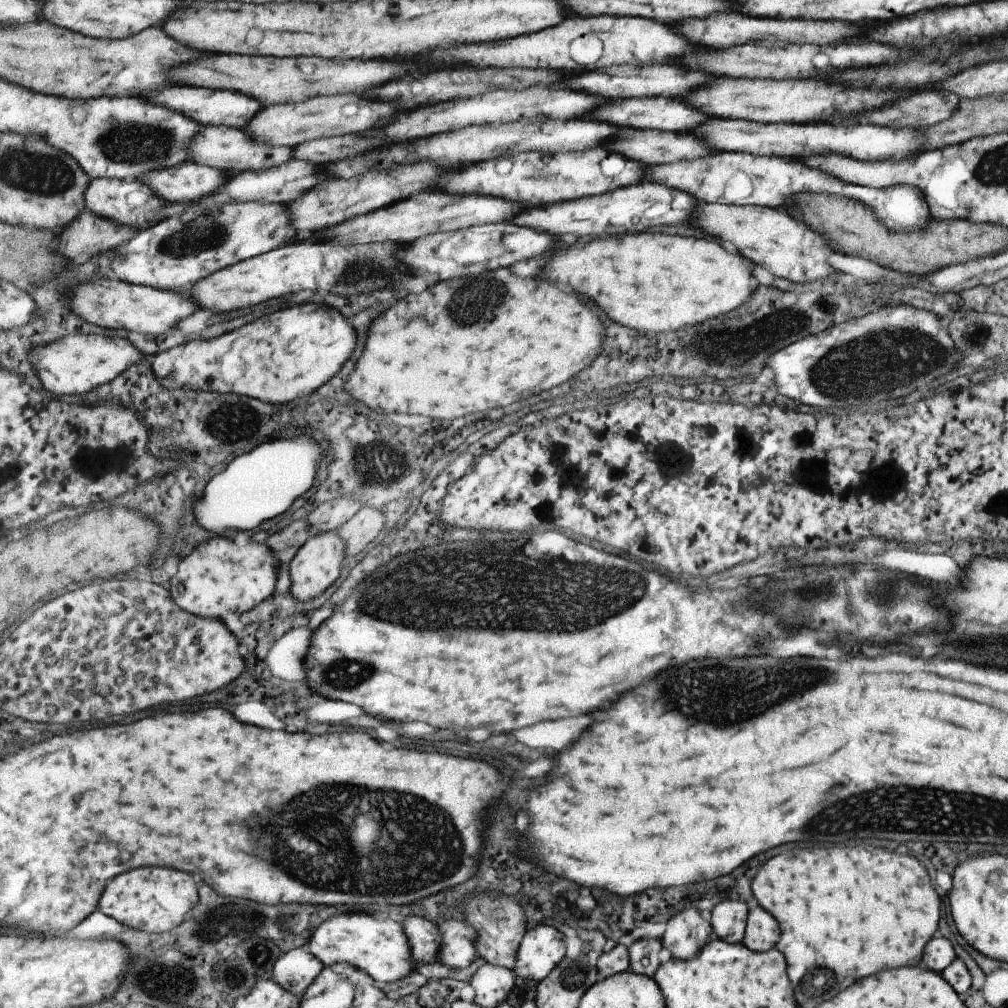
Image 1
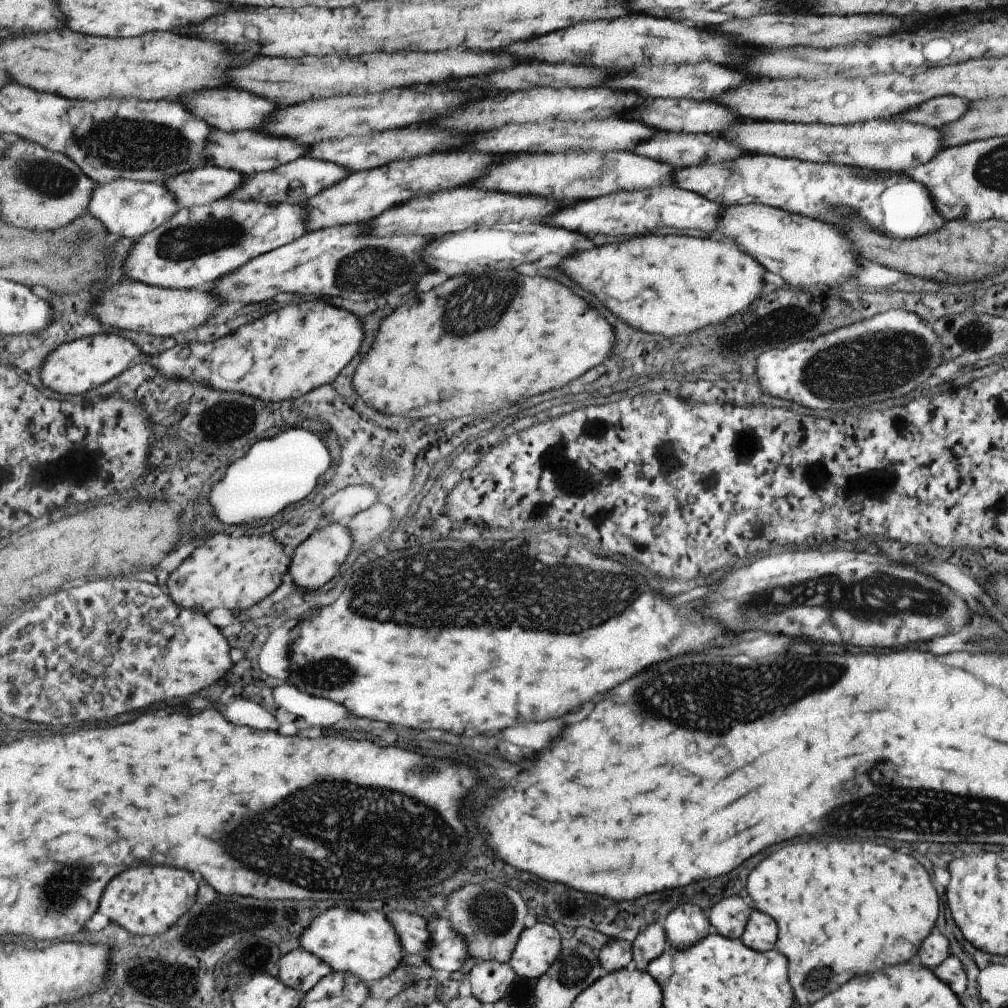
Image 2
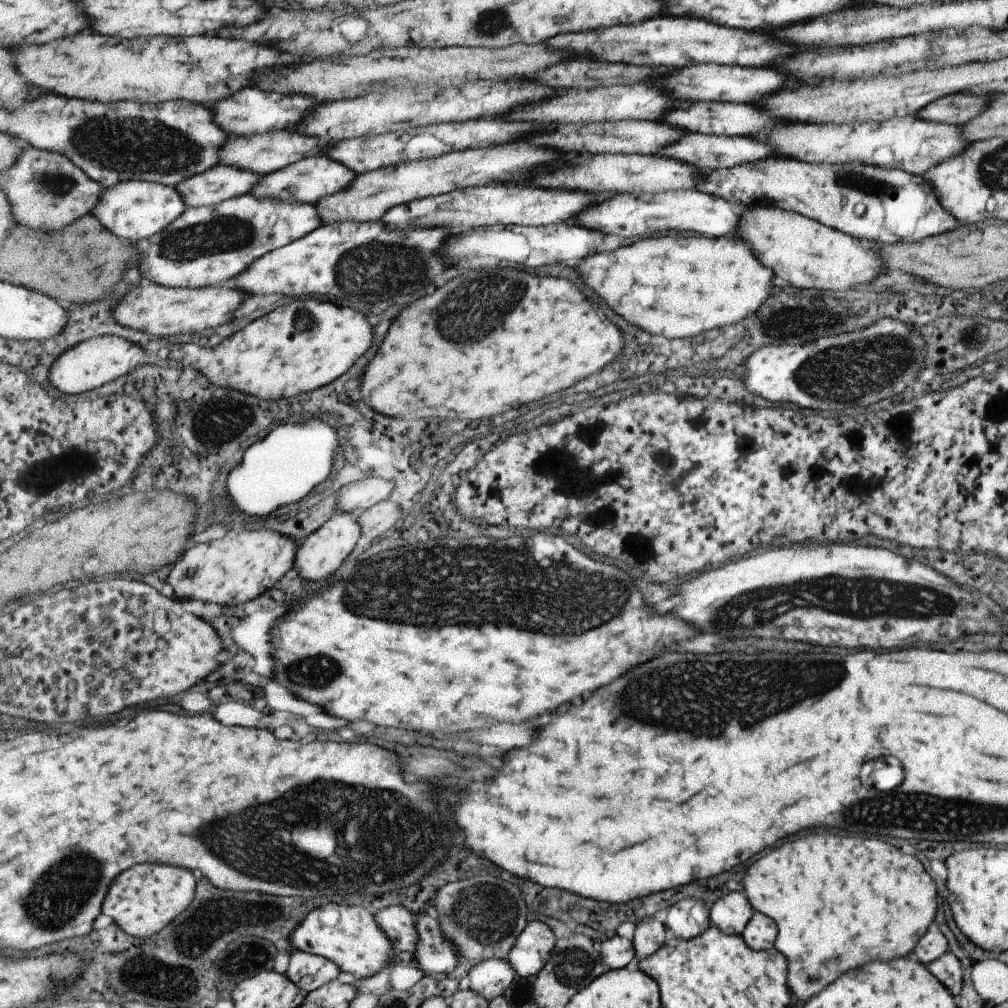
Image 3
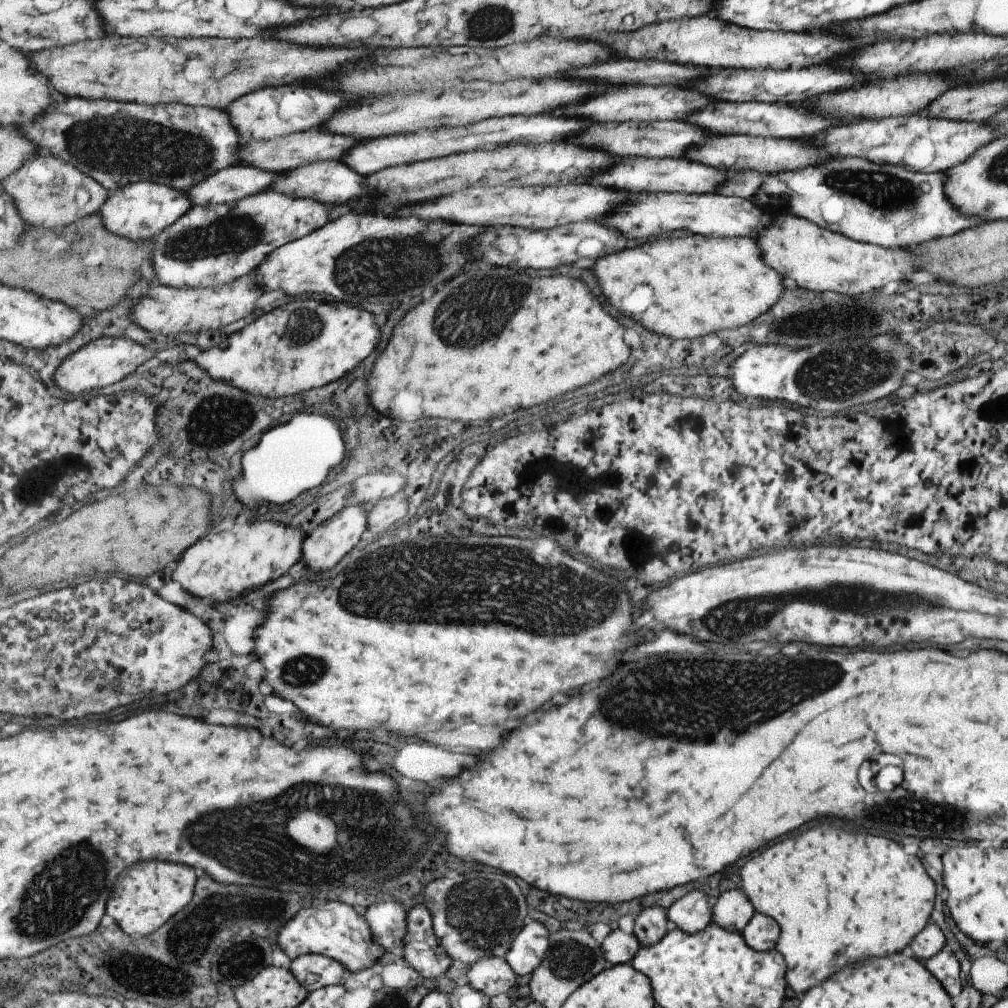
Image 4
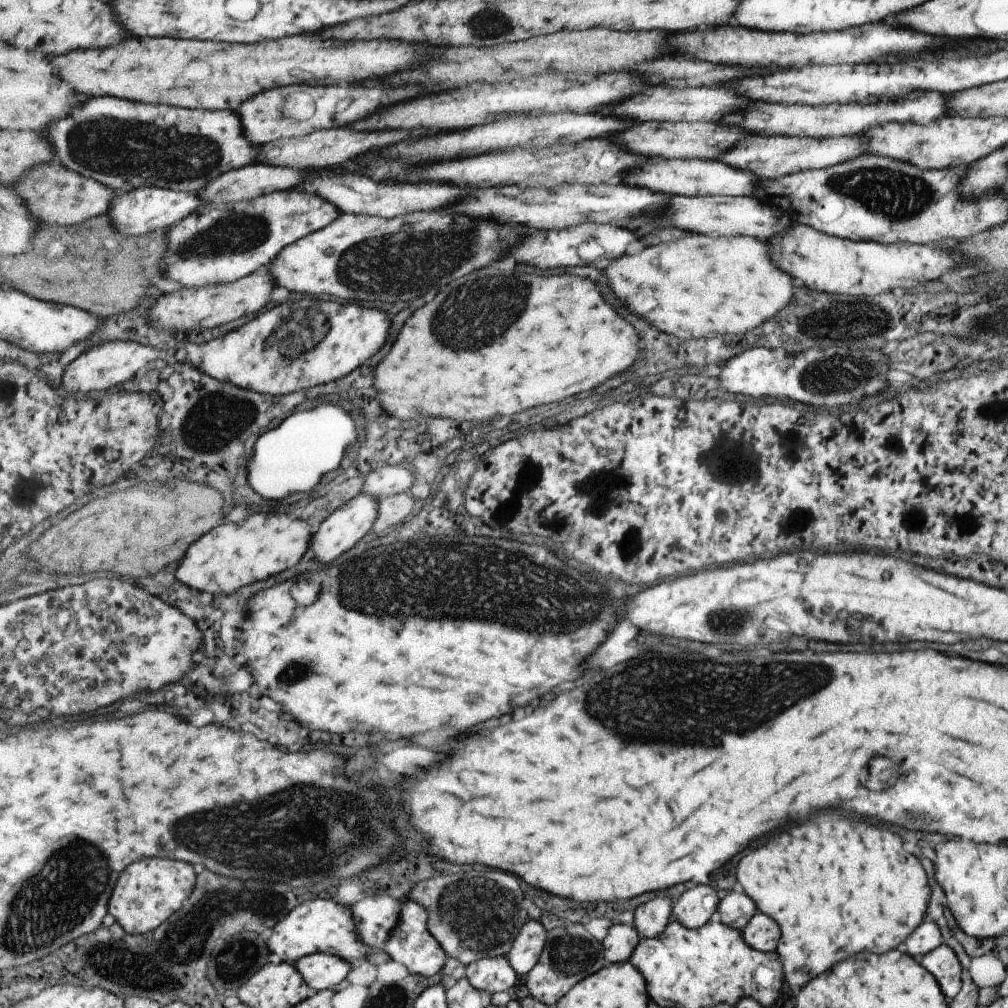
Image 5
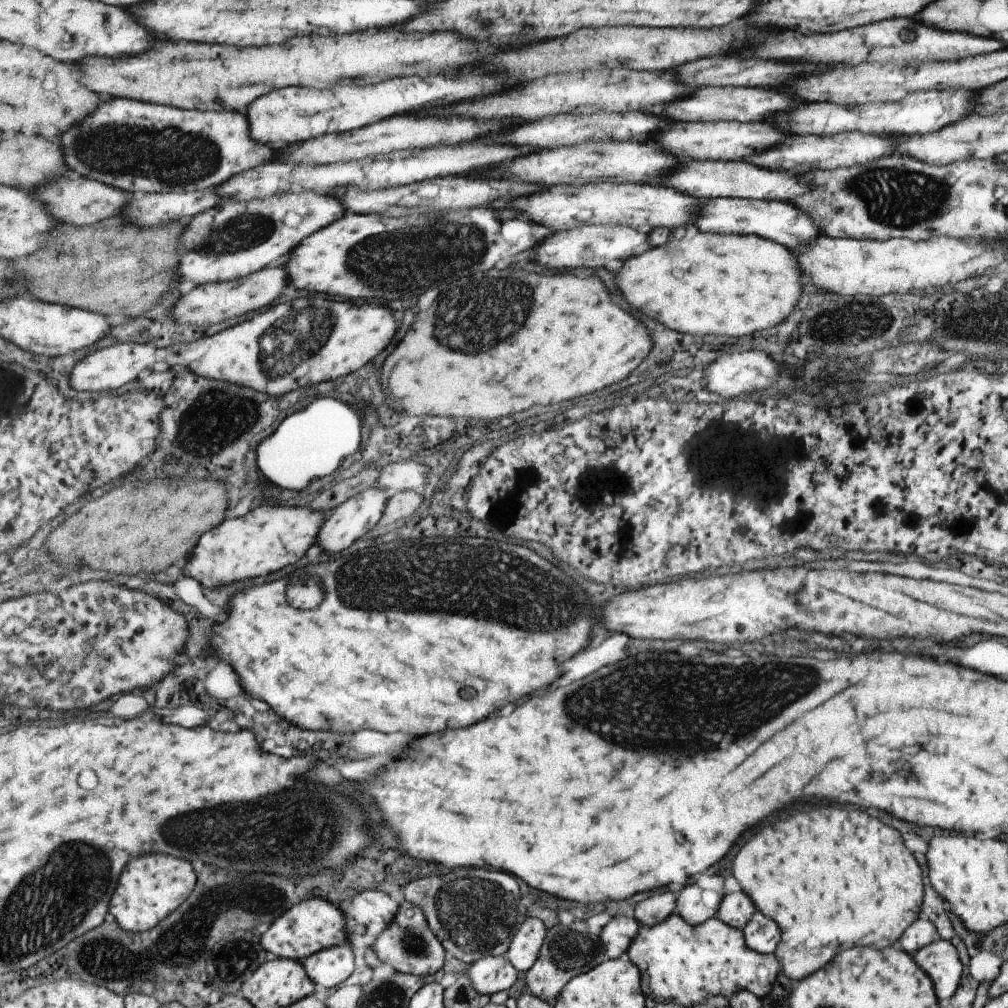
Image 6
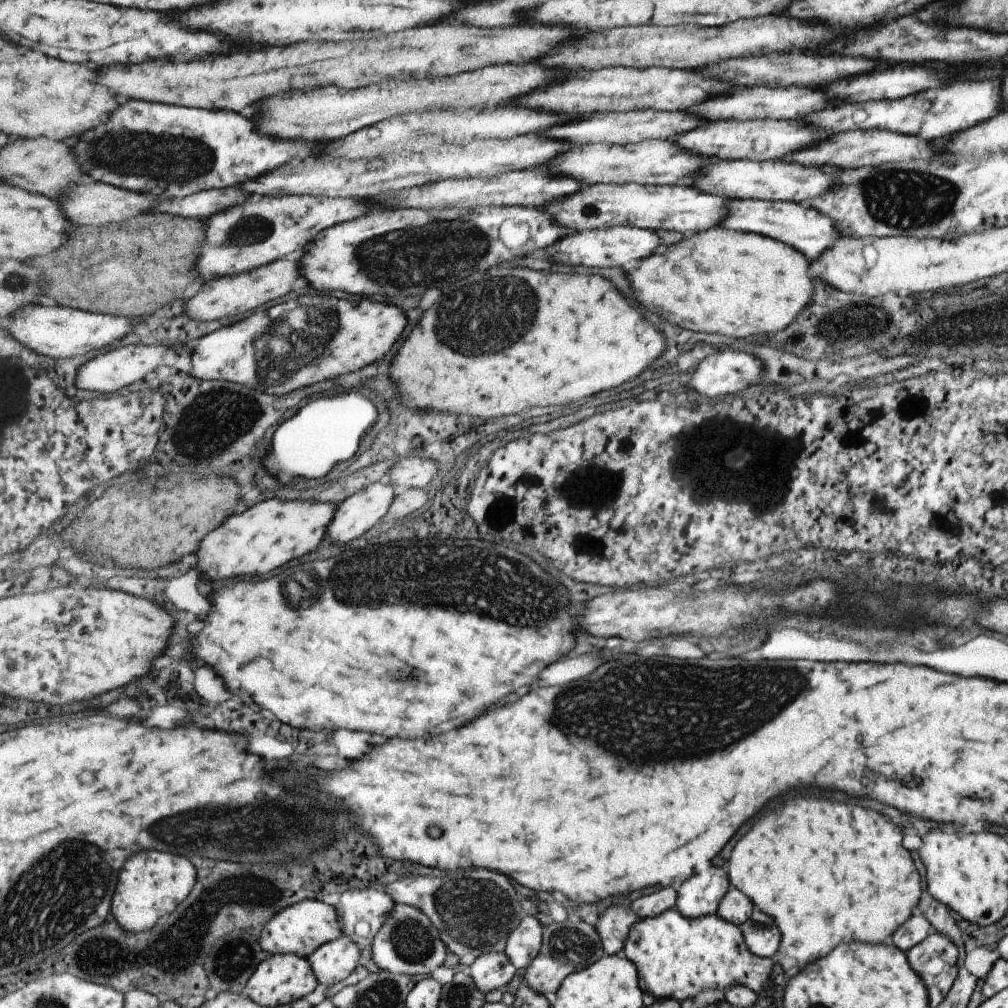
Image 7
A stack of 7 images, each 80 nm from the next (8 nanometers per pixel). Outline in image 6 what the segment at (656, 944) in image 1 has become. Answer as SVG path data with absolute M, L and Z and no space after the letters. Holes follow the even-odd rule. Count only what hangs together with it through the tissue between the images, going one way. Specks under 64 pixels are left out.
M657 894L637 906L635 918L640 921L643 927L654 927L665 922L673 913L676 912L675 894Z

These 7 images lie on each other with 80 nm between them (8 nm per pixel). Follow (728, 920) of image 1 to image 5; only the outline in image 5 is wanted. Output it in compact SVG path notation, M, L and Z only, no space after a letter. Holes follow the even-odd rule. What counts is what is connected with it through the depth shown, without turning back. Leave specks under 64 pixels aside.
M729 891L718 900L714 919L732 929L741 930L756 911L754 902L743 891Z

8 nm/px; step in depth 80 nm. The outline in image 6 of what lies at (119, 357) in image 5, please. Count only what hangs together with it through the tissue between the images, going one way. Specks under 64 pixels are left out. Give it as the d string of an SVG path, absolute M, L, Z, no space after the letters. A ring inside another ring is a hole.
M116 343L113 346L100 349L83 357L73 369L70 383L75 390L87 392L105 392L105 390L114 391L121 388L123 384L135 380L141 370L147 369L147 366L155 366L163 358L163 352L158 346L153 344L131 344Z

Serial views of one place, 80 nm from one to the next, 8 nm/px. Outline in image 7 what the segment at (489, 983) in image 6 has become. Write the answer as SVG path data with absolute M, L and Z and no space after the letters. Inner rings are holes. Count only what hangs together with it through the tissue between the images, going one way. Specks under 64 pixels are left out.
M506 952L483 954L468 968L479 990L486 994L499 988L507 988L517 970Z

